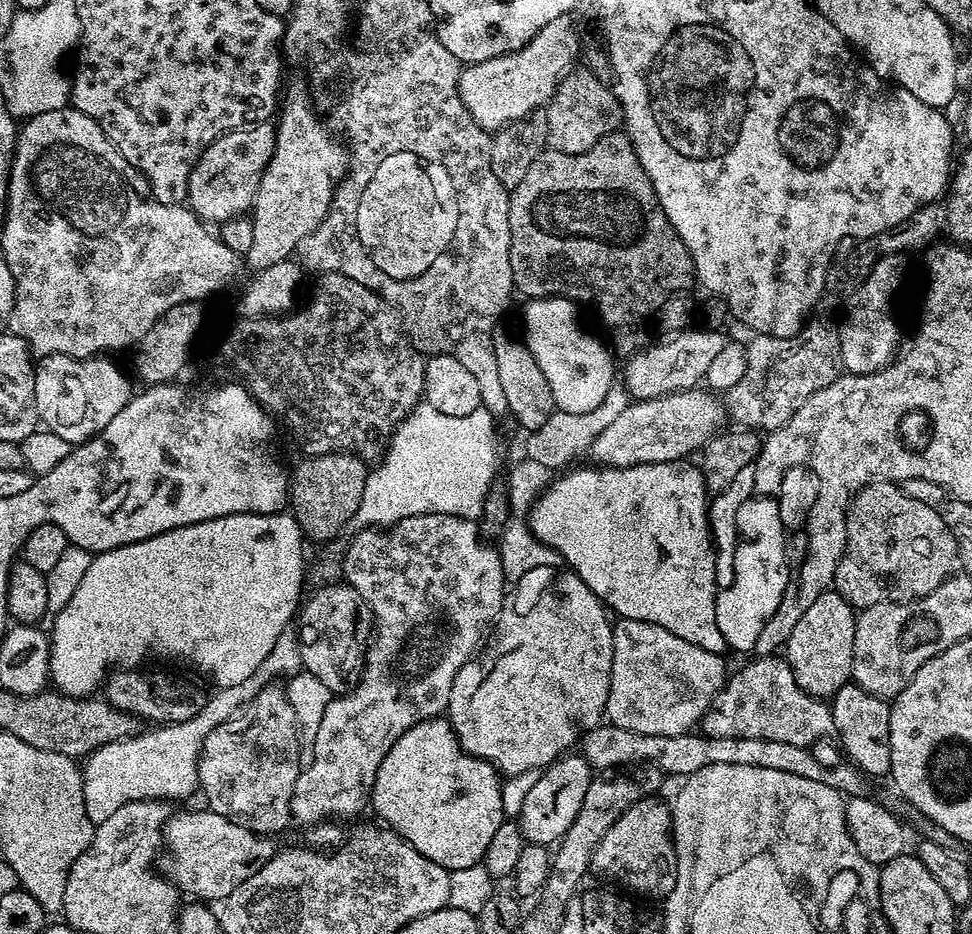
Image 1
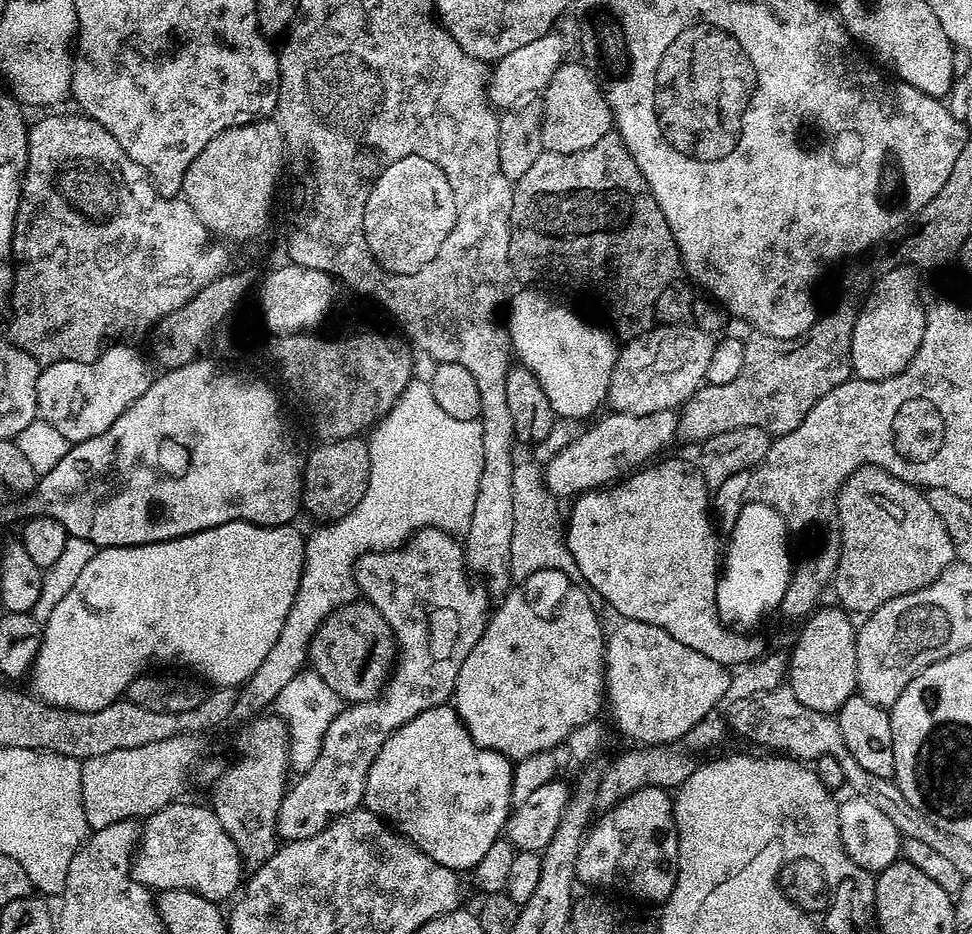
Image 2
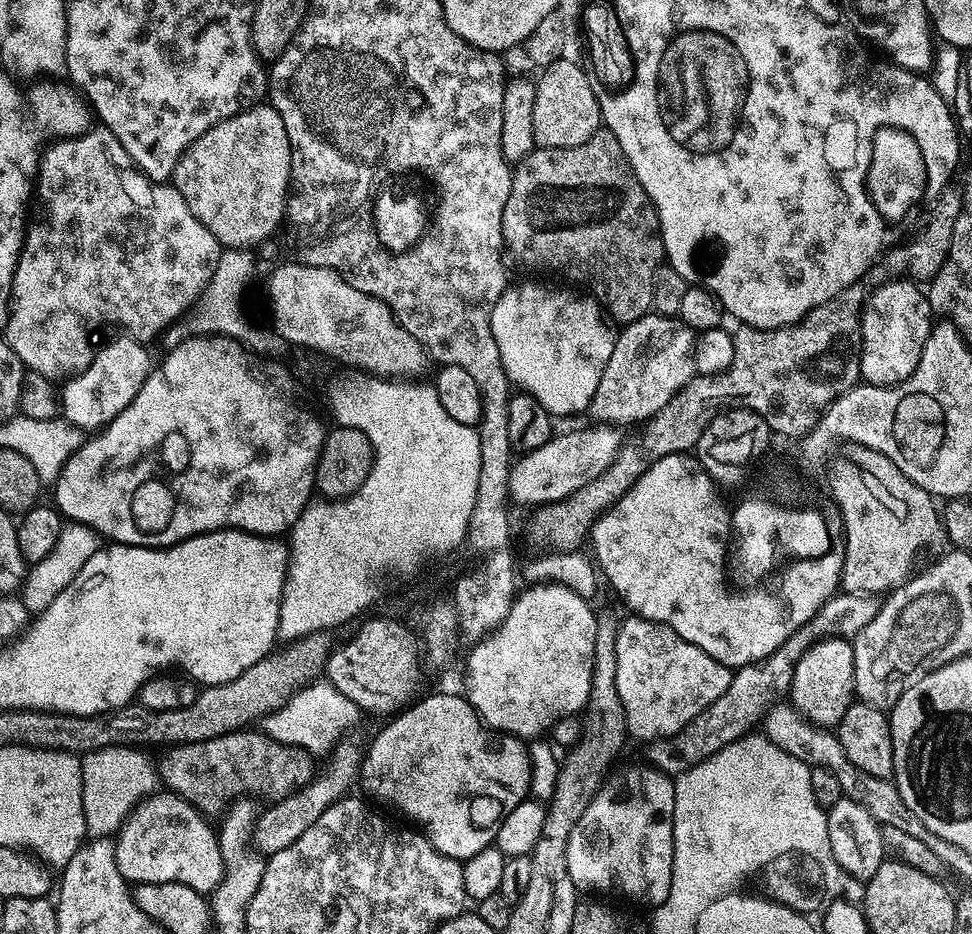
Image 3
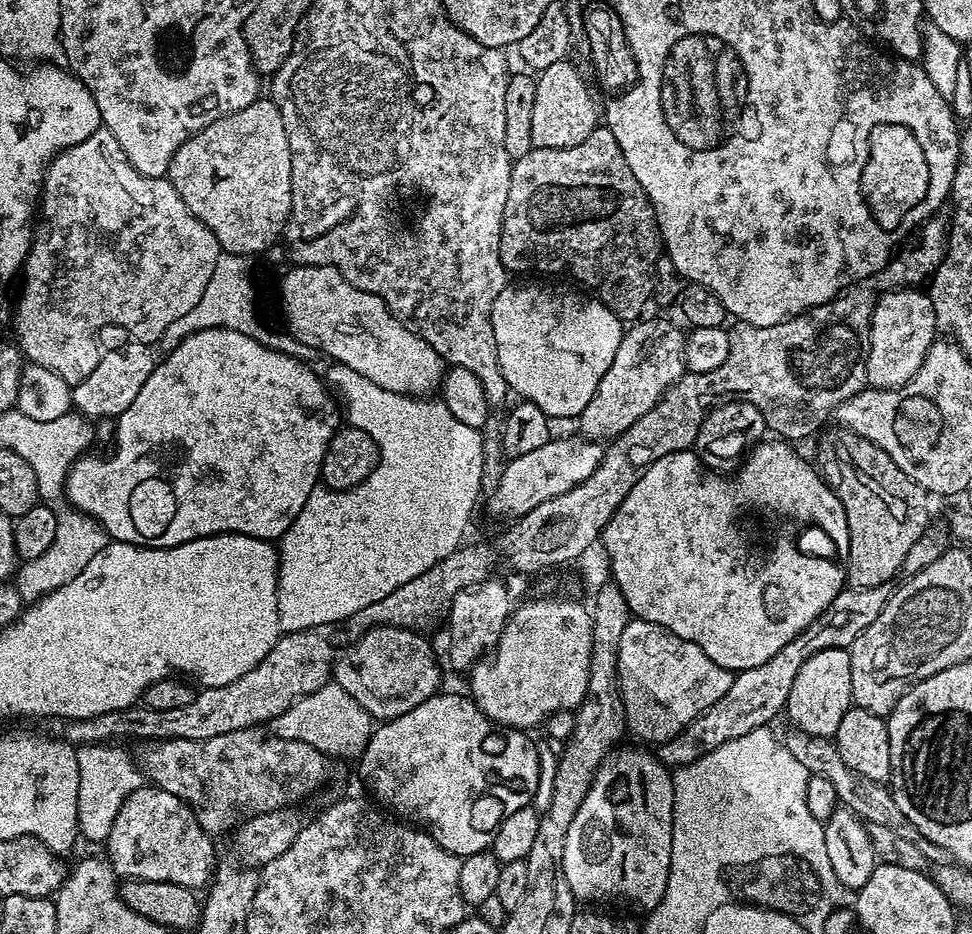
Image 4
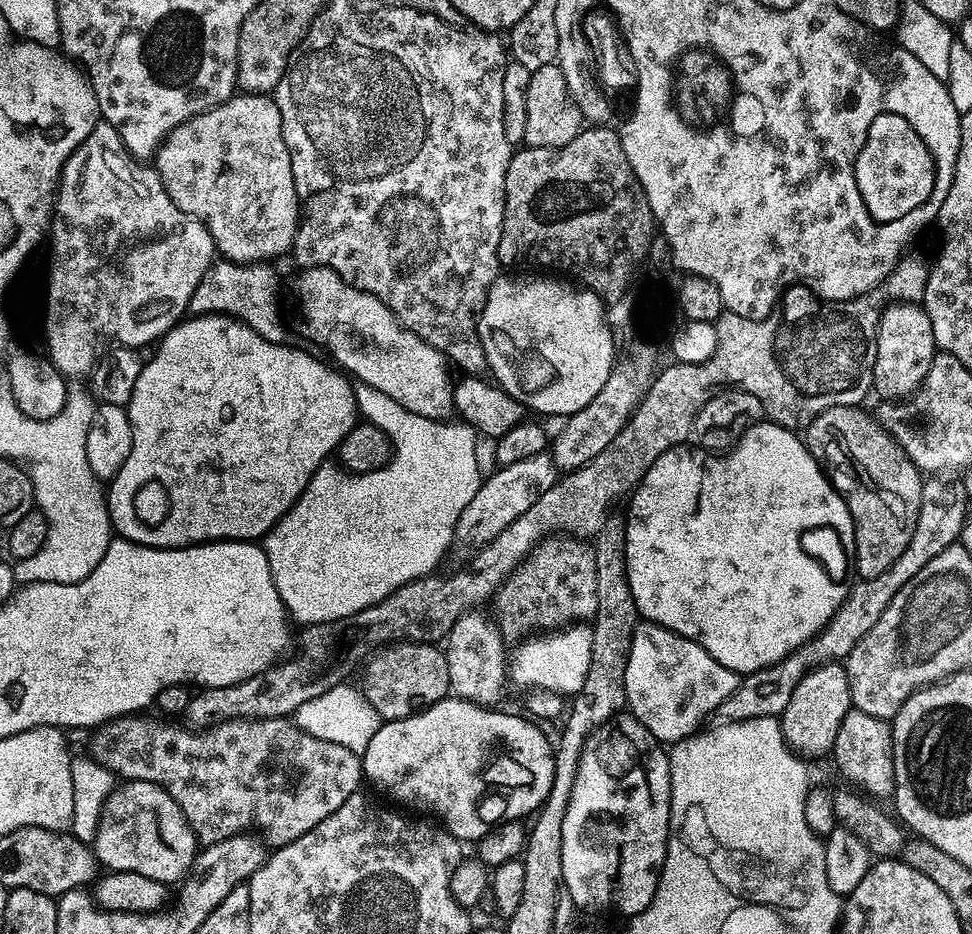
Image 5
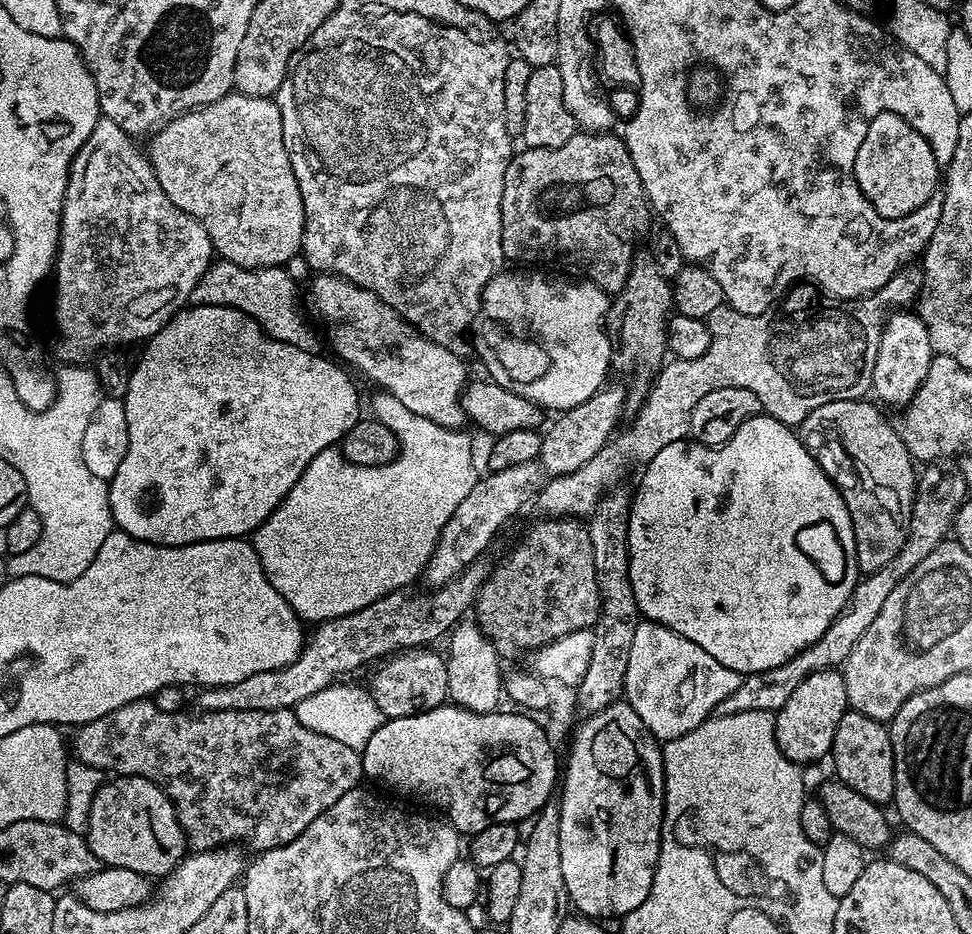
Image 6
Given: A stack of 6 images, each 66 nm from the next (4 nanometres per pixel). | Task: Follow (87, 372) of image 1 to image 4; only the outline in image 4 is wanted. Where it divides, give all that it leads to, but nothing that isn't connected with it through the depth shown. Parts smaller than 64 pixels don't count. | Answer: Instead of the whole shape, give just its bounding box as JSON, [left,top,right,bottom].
[73,340,156,420]

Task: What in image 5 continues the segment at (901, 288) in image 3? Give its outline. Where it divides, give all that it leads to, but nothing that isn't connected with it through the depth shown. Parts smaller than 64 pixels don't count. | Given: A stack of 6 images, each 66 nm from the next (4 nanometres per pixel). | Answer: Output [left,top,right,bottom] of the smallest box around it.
[872,302,938,401]

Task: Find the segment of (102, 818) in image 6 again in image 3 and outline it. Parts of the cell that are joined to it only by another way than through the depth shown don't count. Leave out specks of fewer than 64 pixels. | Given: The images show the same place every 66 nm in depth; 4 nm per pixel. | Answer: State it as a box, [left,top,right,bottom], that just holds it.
[115,790,224,894]

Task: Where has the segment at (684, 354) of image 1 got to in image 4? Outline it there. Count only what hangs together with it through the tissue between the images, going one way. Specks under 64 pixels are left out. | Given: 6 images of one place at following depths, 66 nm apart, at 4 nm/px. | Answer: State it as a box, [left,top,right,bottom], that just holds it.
[579,319,686,442]

